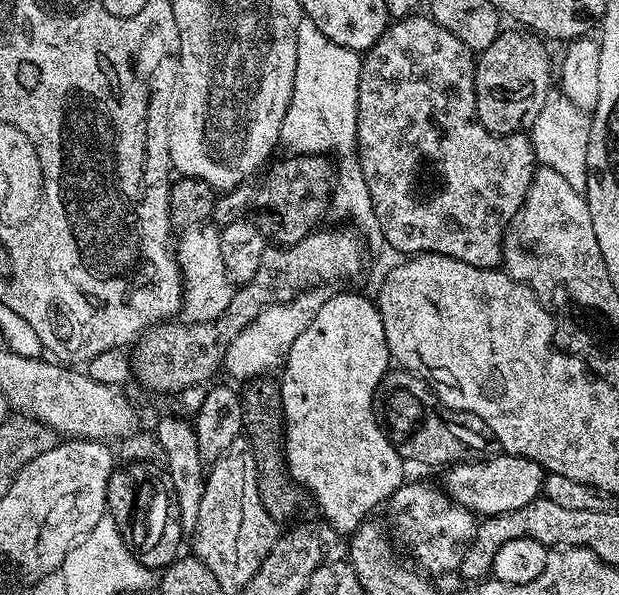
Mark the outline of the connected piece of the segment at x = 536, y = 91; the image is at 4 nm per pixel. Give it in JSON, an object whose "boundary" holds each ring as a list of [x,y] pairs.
{"boundary":[[[526,29],[503,30],[477,56],[474,65],[474,109],[479,123],[494,135],[517,135],[529,132],[534,126],[536,117],[540,117],[540,109],[544,109],[544,101],[552,94],[552,67],[550,71],[550,55],[546,52],[547,44],[539,36]]]}

